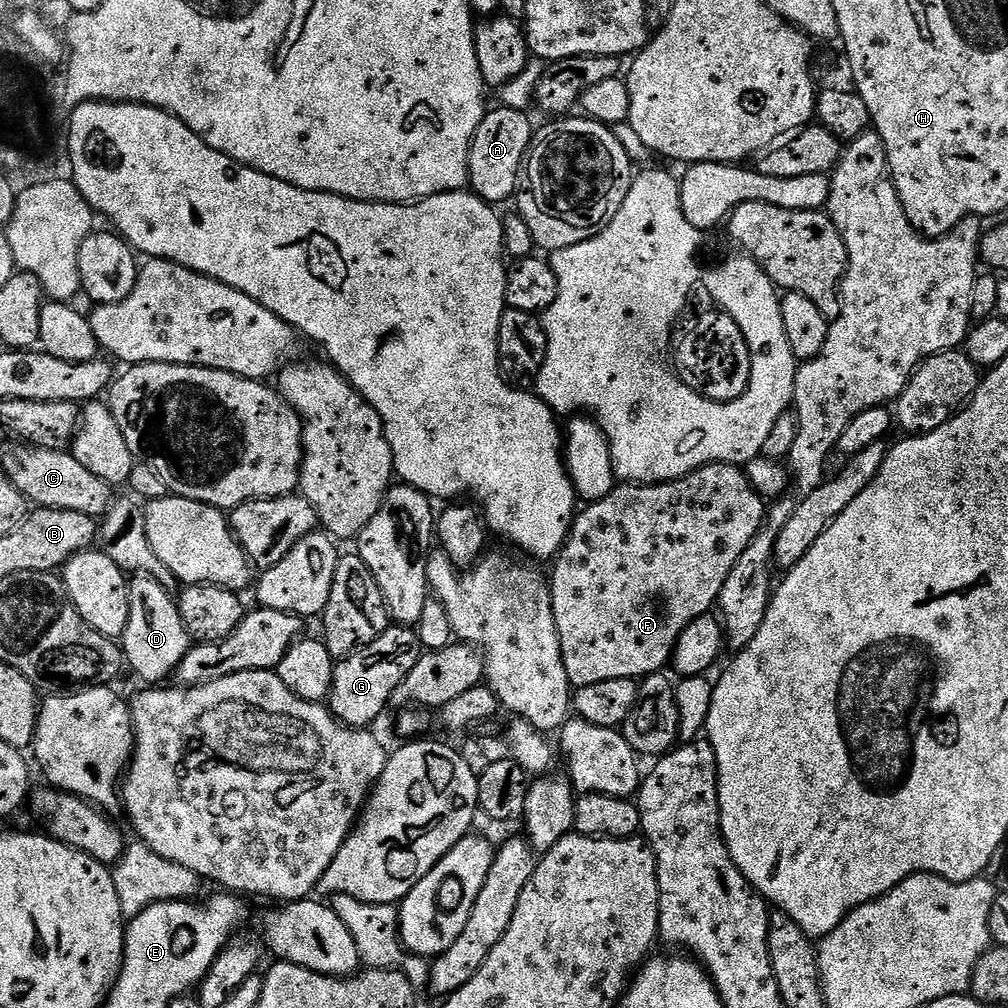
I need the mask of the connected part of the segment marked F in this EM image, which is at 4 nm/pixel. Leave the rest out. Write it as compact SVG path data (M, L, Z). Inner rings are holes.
M706 464L697 472L691 472L689 476L683 476L680 480L669 480L667 484L624 482L613 488L609 496L593 499L589 504L592 505L585 512L584 509L577 511L576 519L572 521L572 529L568 532L568 541L556 553L551 565L552 572L550 571L554 622L558 630L562 662L566 666L566 674L573 689L594 686L594 682L610 682L610 678L636 680L649 676L652 672L667 669L680 636L699 616L707 616L717 607L722 588L730 578L730 570L734 570L738 558L742 558L742 550L746 550L746 546L754 542L766 519L765 498L760 496L748 480L745 469L735 464Z

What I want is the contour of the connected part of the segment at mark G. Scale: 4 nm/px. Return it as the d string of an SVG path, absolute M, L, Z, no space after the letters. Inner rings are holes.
M389 626L374 642L357 652L351 652L337 663L332 679L330 711L341 724L349 728L367 729L383 714L389 711L394 690L418 666L426 649L420 643L420 635L412 626Z

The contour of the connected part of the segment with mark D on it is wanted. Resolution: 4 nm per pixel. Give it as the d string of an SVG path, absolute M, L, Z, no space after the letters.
M136 574L131 577L128 585L130 590L130 618L126 622L126 630L122 637L122 651L127 667L132 667L132 672L140 680L145 680L145 685L156 686L167 676L171 677L179 668L182 658L186 658L190 647L188 631L182 626L182 614L176 605L177 597L167 588L152 577L151 574Z

